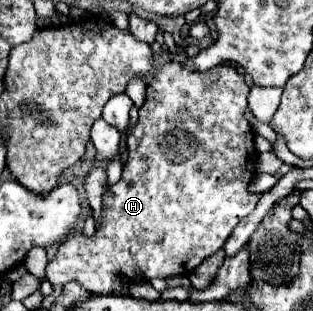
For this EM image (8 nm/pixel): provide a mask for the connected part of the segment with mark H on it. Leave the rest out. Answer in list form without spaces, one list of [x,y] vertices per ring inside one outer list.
[[[167,62],[167,64],[163,64],[159,74],[147,84],[147,100],[139,108],[139,122],[133,128],[133,132],[129,132],[129,136],[127,136],[129,156],[127,156],[127,162],[123,166],[123,176],[121,176],[121,180],[117,184],[113,184],[109,188],[109,194],[103,196],[103,210],[101,210],[101,224],[99,224],[99,228],[95,230],[93,236],[85,236],[83,232],[77,230],[73,236],[69,236],[69,240],[63,240],[63,244],[59,244],[59,248],[57,248],[55,260],[51,260],[47,264],[47,280],[51,284],[79,282],[91,294],[103,294],[103,292],[109,294],[109,292],[113,292],[111,288],[113,288],[113,282],[117,278],[121,282],[135,284],[139,280],[185,276],[185,274],[191,274],[205,258],[209,258],[217,250],[221,250],[225,240],[233,232],[233,228],[241,222],[241,218],[245,218],[249,212],[253,212],[253,208],[257,206],[257,200],[259,200],[259,194],[251,194],[249,192],[249,184],[255,178],[255,160],[257,160],[259,152],[255,150],[251,124],[245,118],[247,96],[249,96],[249,86],[245,84],[243,76],[233,66],[217,66],[217,68],[211,68],[207,72],[193,72],[193,70],[183,68],[181,62]]]

